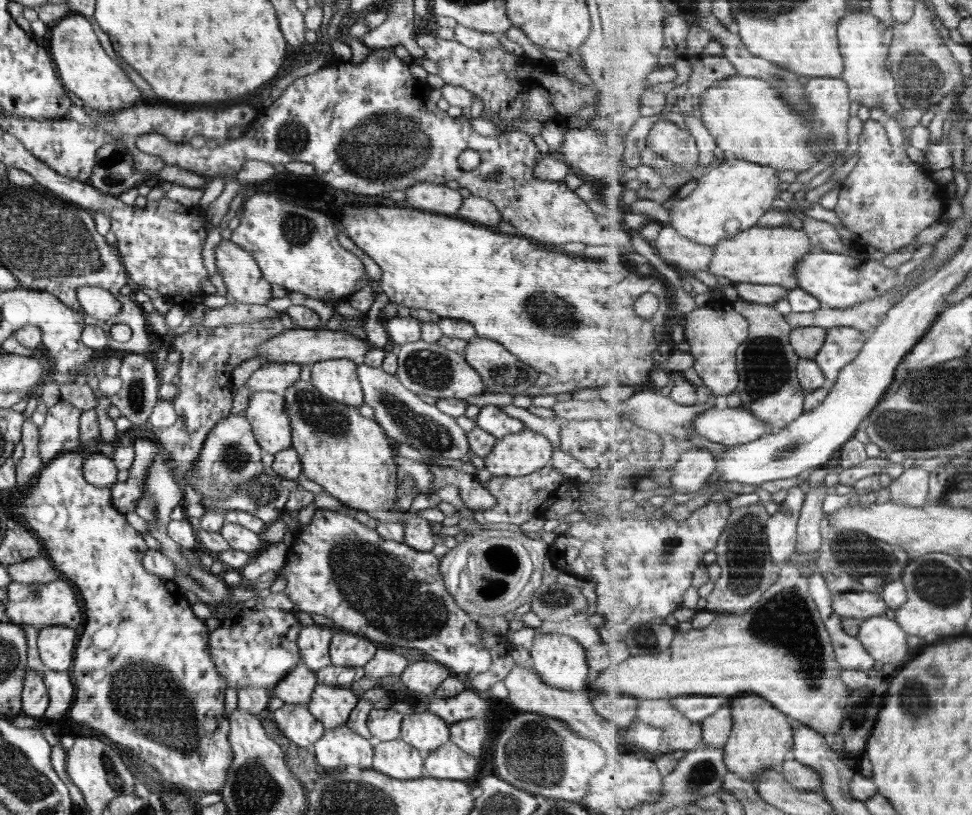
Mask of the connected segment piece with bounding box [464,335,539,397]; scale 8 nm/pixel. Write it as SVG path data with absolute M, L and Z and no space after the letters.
M478 335L468 341L464 357L466 362L481 376L486 391L490 393L502 392L514 397L518 396L530 388L539 375L531 366L524 364L518 360L518 357L508 352L498 341L482 338Z

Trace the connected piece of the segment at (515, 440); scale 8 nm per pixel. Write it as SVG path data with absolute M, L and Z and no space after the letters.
M524 429L497 439L492 450L485 458L485 468L493 476L526 476L550 465L553 446L542 433Z

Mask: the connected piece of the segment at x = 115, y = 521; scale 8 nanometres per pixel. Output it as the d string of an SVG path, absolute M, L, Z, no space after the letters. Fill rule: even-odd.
M100 435L85 448L78 448L74 451L62 453L53 458L39 472L39 476L31 482L31 486L20 498L10 499L9 512L13 516L22 518L25 525L38 540L42 542L44 556L48 557L54 566L54 570L59 572L62 578L73 584L78 592L84 608L84 624L78 633L75 645L75 657L70 668L70 675L74 682L74 698L71 707L67 712L67 724L74 722L82 723L88 732L94 731L100 737L108 738L109 742L128 746L138 758L151 764L160 773L163 780L170 786L182 789L183 791L197 791L204 793L222 792L223 785L226 784L226 777L230 763L232 762L232 749L229 741L229 716L224 709L224 694L227 683L217 672L210 656L210 638L208 628L204 620L194 615L189 599L185 595L185 590L176 585L173 581L162 580L162 578L146 571L143 566L144 553L149 550L140 532L136 532L126 520L126 516L117 512L112 505L111 489L98 488L90 484L83 475L83 464L85 456L92 450L105 450L104 440ZM206 722L216 723L214 730L206 730Z

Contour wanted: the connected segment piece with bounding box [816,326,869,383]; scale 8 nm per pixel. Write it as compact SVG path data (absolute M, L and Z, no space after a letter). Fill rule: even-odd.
M853 326L829 328L829 339L816 360L832 382L837 383L849 364L859 358L866 346L869 333Z

